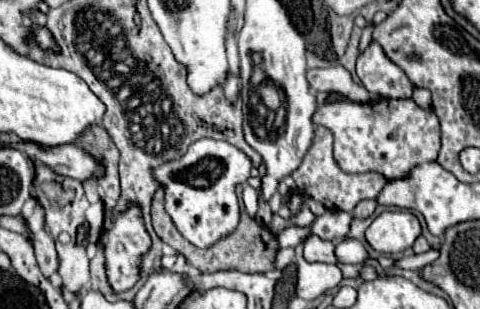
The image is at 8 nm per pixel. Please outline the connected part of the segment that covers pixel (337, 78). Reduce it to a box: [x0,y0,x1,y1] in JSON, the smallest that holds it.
[306,65,370,103]

